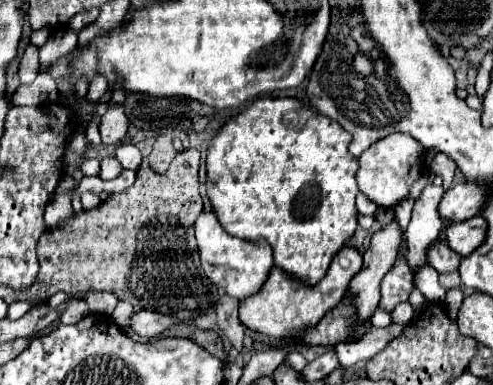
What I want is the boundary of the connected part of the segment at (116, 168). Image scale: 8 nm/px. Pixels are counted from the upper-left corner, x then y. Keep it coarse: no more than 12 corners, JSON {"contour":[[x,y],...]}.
{"contour":[[114,157],[102,159],[100,179],[118,177],[122,165]]}

